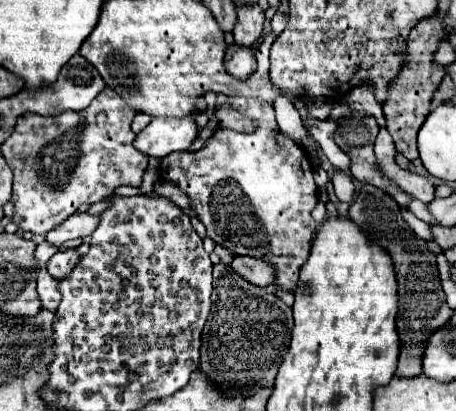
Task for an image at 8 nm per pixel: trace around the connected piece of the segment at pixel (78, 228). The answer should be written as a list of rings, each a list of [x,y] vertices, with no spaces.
[[[73,214],[65,222],[55,226],[53,230],[49,230],[45,234],[45,242],[53,244],[53,246],[61,246],[63,242],[73,240],[73,238],[85,238],[91,234],[91,230],[95,230],[95,222],[97,222],[97,216]]]

